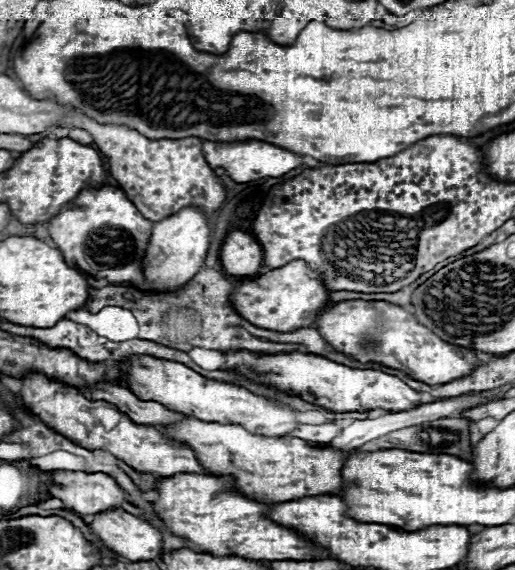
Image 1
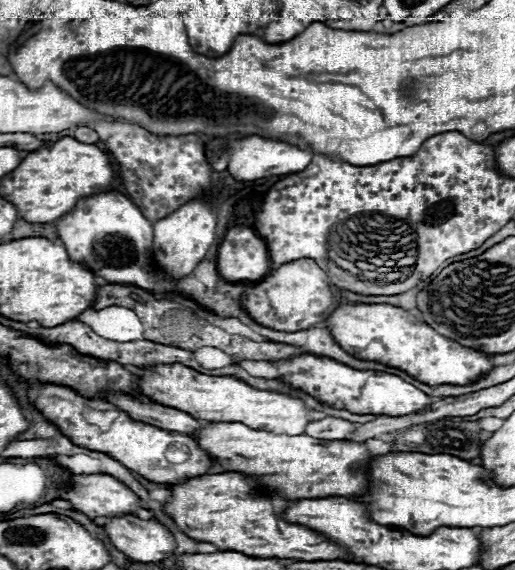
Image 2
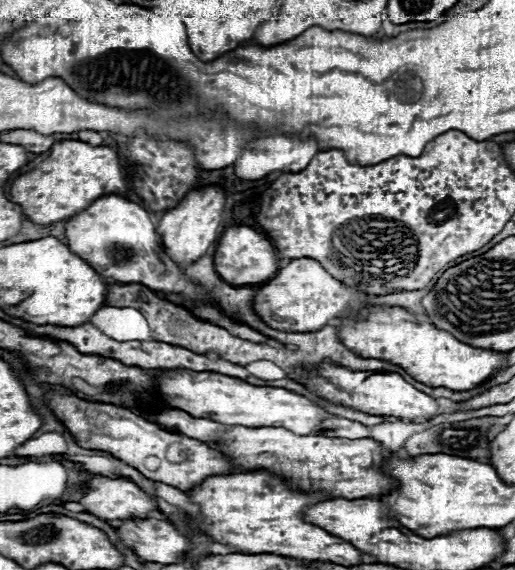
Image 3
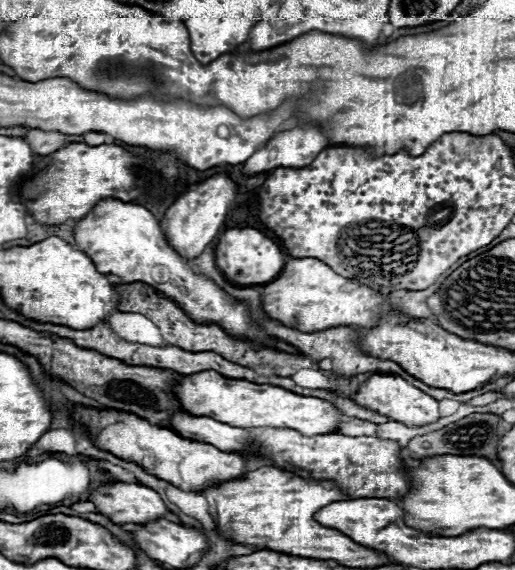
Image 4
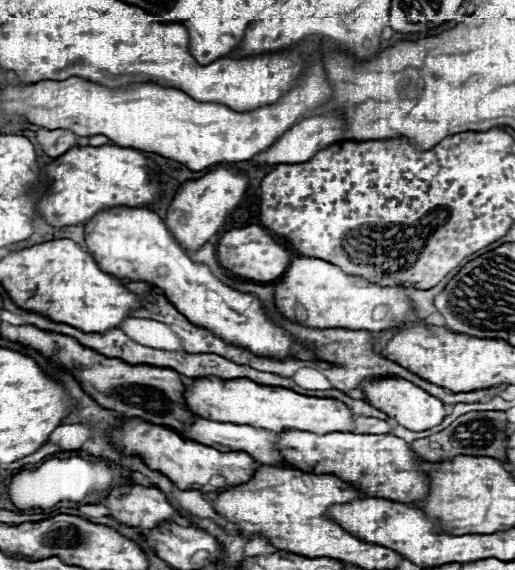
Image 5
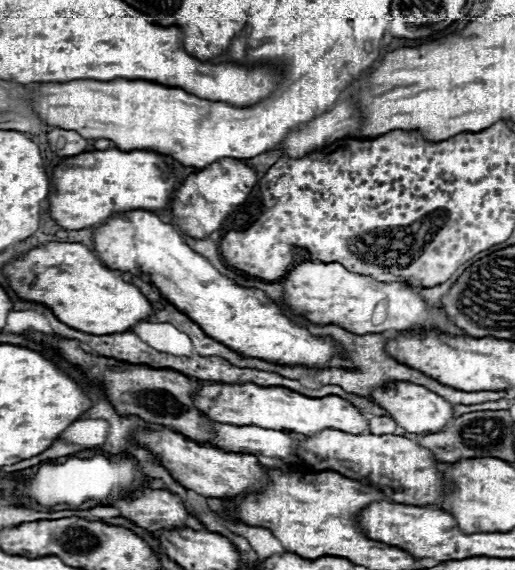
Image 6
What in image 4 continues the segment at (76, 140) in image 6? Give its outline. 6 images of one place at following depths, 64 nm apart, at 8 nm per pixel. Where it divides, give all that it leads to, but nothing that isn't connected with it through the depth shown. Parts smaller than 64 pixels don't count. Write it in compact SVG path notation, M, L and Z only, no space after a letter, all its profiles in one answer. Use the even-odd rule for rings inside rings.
M28 128L24 136L20 136L36 154L52 154L60 146L68 144L68 136L60 132L42 132L38 128Z

